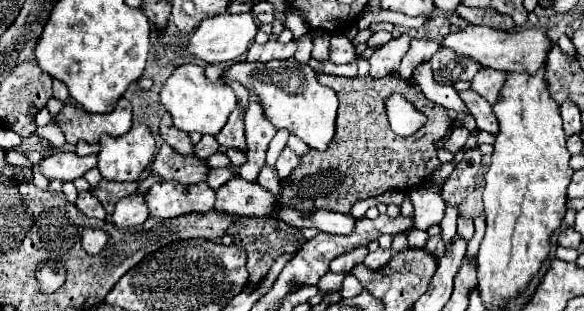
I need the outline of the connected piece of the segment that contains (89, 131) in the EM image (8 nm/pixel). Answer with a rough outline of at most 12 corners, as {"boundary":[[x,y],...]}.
{"boundary":[[131,102],[109,114],[63,104],[53,122],[69,144],[95,144],[101,134],[131,128]]}

